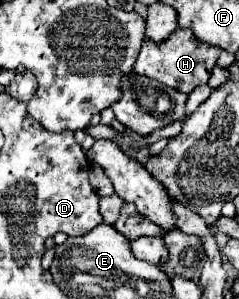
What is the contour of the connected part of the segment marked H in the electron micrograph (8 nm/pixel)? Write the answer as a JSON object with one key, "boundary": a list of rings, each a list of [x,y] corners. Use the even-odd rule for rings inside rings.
{"boundary":[[[176,28],[166,40],[162,42],[154,42],[144,38],[138,60],[134,64],[134,72],[136,74],[144,74],[148,78],[158,80],[160,84],[172,86],[180,92],[192,92],[196,86],[202,86],[208,82],[212,68],[216,66],[216,60],[220,56],[222,48],[220,46],[210,46],[206,42],[200,42],[190,28]]]}

